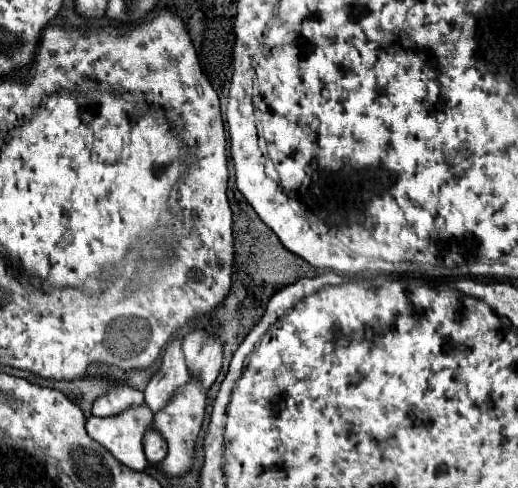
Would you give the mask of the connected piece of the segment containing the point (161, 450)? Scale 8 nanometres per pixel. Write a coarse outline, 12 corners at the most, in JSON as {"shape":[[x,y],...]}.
{"shape":[[154,429],[146,431],[144,455],[150,463],[166,457],[166,443]]}

